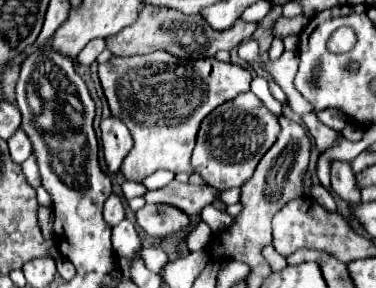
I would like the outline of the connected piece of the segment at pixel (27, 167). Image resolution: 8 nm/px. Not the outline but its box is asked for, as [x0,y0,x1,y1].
[22,156,40,188]

